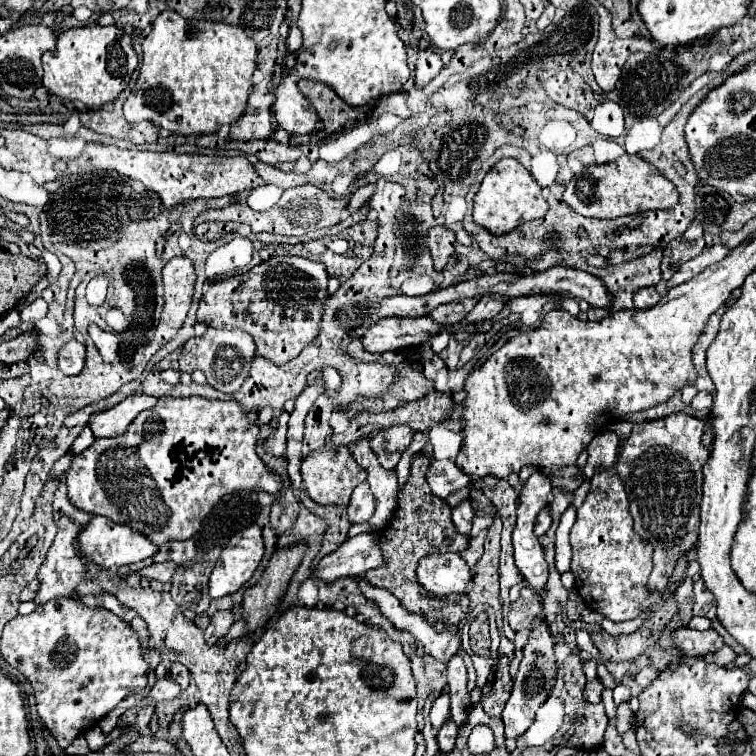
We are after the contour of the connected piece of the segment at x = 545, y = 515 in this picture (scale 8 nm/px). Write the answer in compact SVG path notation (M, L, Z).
M544 509L538 513L538 521L536 521L536 533L538 535L544 535L548 529L550 529L550 523L552 523L552 517L550 517L550 511Z

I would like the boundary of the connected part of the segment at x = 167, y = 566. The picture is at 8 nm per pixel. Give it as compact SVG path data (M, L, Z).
M154 563L142 571L136 571L140 579L148 579L148 581L162 581L162 583L168 583L172 573L176 571L176 565L174 563Z

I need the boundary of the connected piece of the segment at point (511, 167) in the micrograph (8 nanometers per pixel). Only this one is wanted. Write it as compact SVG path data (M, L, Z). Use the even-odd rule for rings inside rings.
M500 159L484 177L474 197L474 221L496 235L504 235L514 227L538 219L548 211L548 203L542 197L540 185L532 179L530 171L516 159Z

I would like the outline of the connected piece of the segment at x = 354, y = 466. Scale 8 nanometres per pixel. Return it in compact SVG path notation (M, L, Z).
M338 445L306 455L302 461L302 479L306 483L310 499L314 499L318 505L346 505L350 501L352 489L366 483L366 471L356 463L354 455L346 445Z

